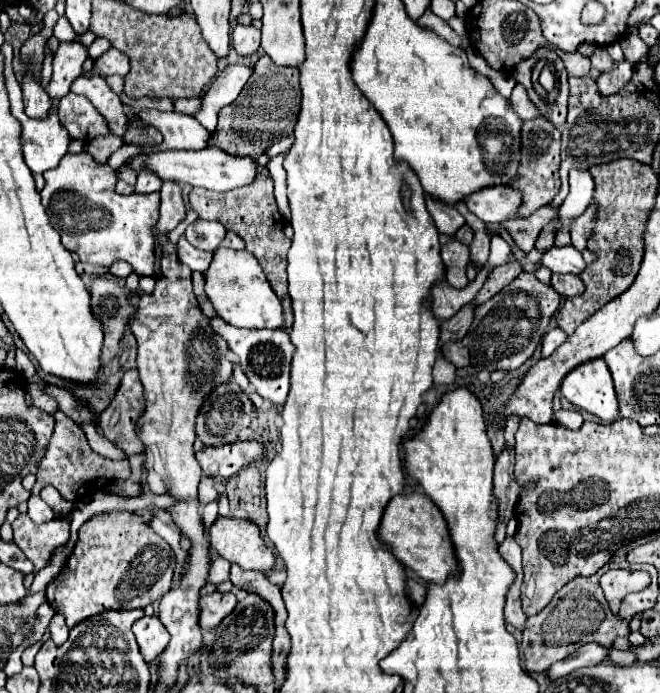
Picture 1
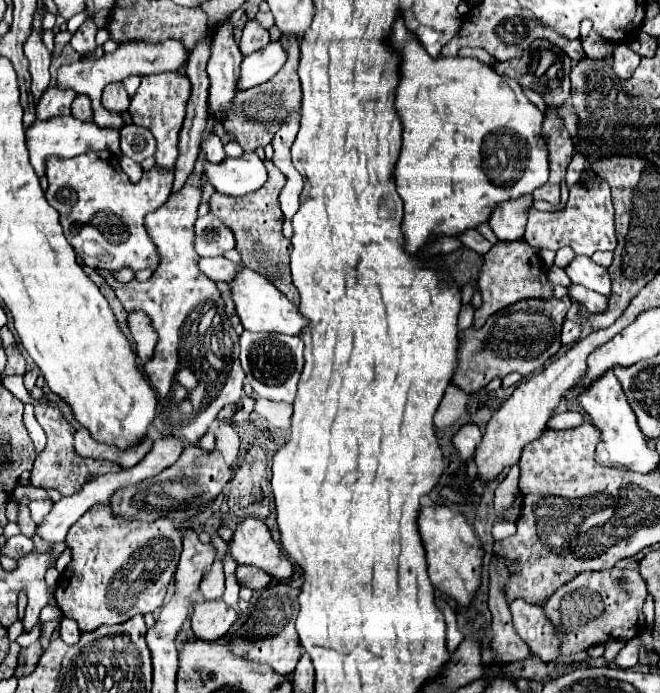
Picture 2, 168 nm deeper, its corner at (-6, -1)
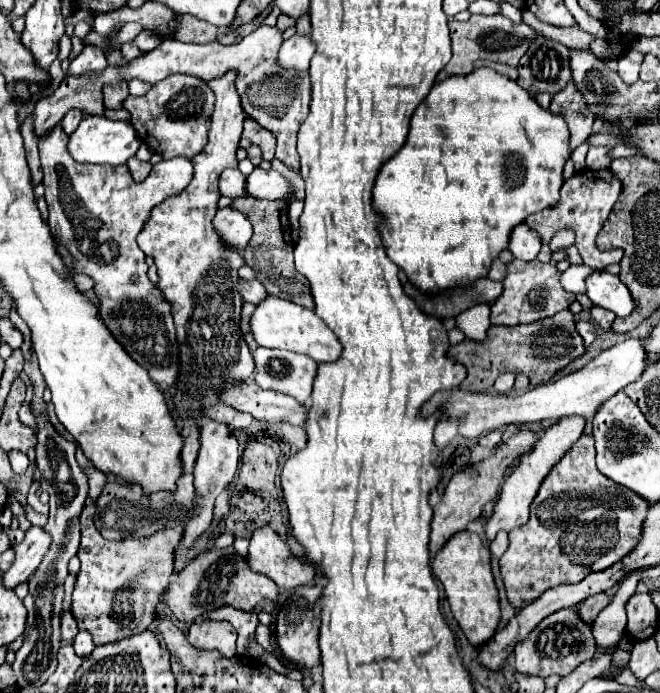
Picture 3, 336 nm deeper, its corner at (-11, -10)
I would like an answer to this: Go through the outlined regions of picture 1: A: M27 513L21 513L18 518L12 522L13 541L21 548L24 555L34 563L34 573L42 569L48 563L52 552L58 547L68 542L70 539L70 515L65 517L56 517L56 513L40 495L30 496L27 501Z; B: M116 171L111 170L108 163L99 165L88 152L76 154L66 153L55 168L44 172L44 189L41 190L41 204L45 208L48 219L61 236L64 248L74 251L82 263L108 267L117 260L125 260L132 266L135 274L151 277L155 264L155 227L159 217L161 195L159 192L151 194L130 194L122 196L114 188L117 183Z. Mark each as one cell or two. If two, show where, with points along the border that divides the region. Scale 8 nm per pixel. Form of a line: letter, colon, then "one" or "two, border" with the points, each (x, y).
A: two, border (27, 512), (38, 523), (56, 517)
B: one

